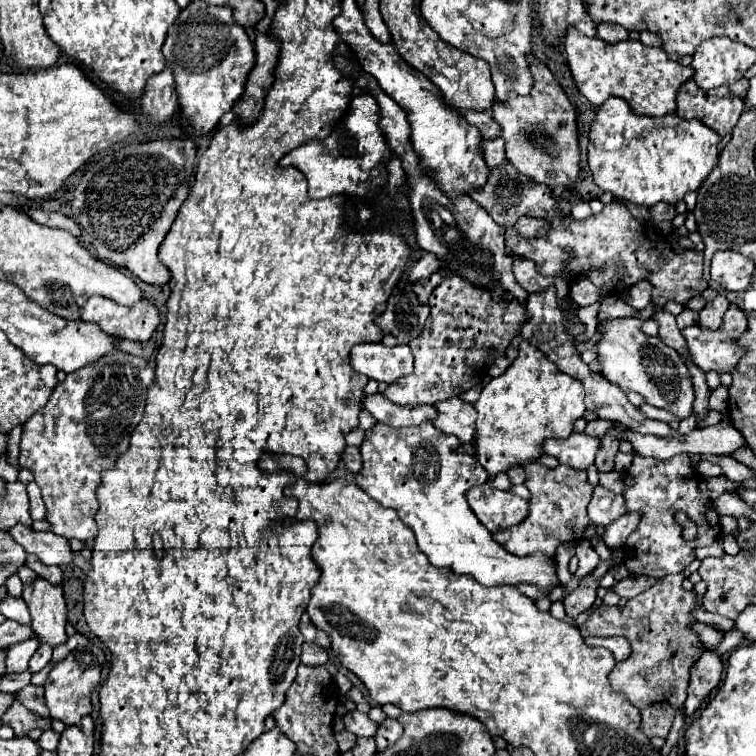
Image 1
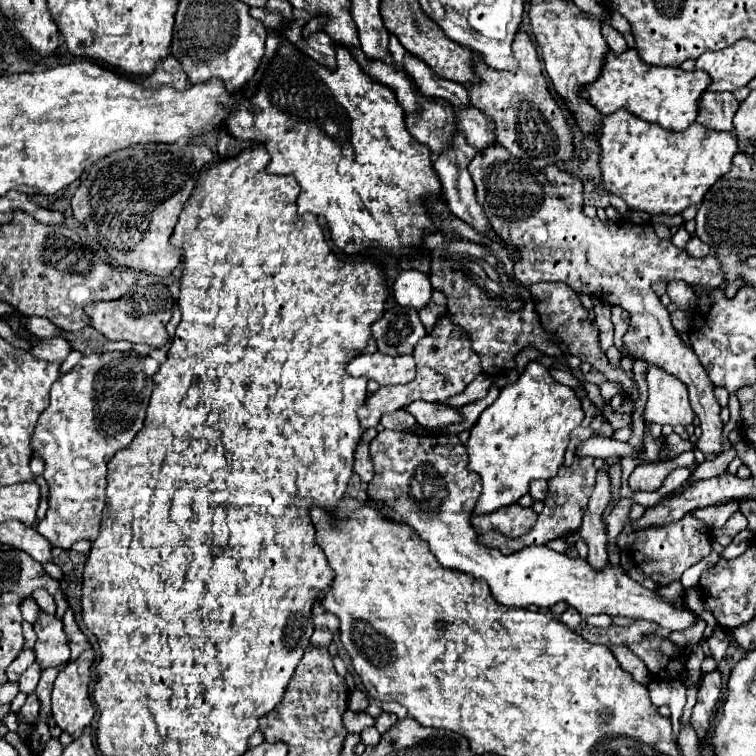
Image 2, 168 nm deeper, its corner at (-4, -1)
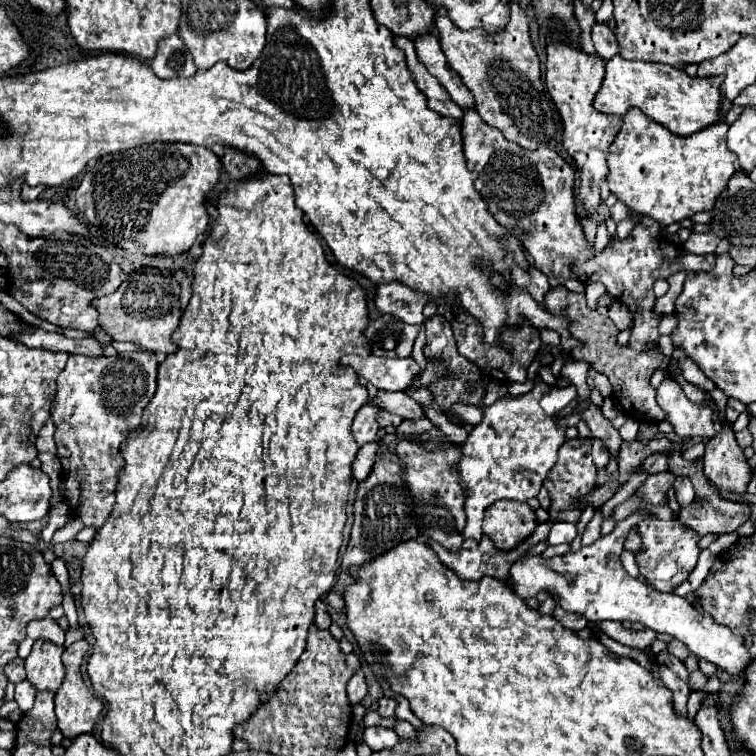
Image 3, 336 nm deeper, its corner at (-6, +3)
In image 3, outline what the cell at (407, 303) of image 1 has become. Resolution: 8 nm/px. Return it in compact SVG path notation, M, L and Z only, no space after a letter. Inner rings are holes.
M383 316L373 320L363 334L371 344L371 354L385 358L409 358L419 330L421 326L403 324L403 320L395 320L395 316Z

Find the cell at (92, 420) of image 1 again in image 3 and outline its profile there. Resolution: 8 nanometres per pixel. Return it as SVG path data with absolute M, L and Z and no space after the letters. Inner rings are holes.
M123 352L117 356L103 356L99 360L89 356L69 356L65 370L57 380L57 396L51 404L51 418L57 426L55 442L65 476L65 502L71 506L71 516L77 516L85 526L99 528L111 514L115 504L115 488L123 468L121 444L127 434L141 424L141 412L151 402L157 390L157 358L151 352Z

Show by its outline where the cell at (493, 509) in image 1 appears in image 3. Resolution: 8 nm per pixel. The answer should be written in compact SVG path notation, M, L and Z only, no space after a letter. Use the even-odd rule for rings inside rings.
M495 502L487 508L483 520L483 532L499 550L513 550L517 544L527 540L535 528L537 516L525 502Z

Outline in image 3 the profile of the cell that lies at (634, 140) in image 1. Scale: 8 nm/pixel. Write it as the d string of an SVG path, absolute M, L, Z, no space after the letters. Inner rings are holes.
M631 108L631 112L623 118L623 128L607 154L609 164L607 184L611 194L615 194L625 206L629 206L629 210L651 216L661 226L681 222L703 210L713 210L715 200L727 188L731 176L739 170L735 154L731 154L731 150L727 148L727 130L729 130L727 124L719 122L713 124L711 128L705 128L703 132L695 132L695 136L681 138L667 132L667 128L663 128L661 124L647 120L647 116L643 116L643 112L639 112L637 108Z

